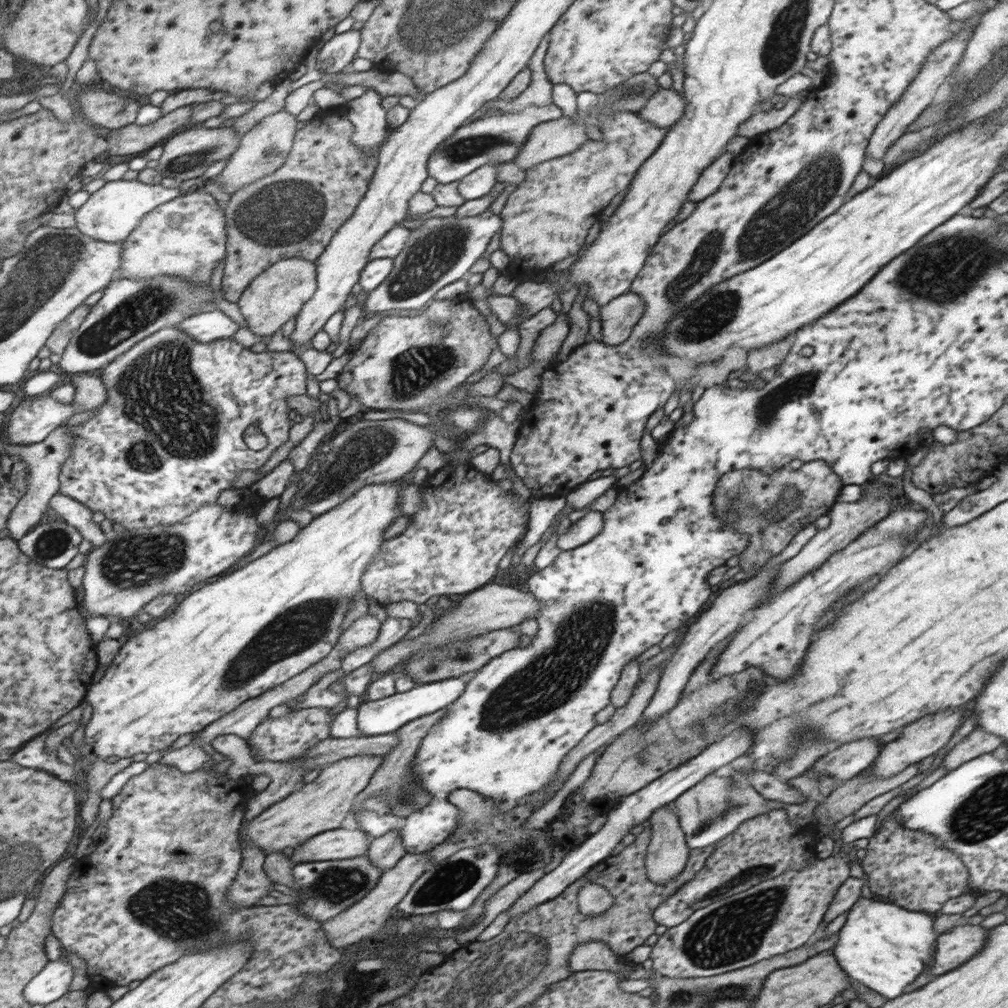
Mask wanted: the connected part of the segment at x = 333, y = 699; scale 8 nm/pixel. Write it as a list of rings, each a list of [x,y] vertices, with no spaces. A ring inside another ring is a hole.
[[[341,669],[333,670],[333,672],[327,672],[325,676],[322,676],[305,694],[302,694],[302,698],[293,698],[293,700],[287,700],[283,705],[289,706],[296,710],[321,707],[332,708],[337,703],[346,699],[346,696],[334,692],[330,692],[328,689],[329,684],[335,682],[337,679],[343,677]],[[315,702],[315,703],[313,703]]]

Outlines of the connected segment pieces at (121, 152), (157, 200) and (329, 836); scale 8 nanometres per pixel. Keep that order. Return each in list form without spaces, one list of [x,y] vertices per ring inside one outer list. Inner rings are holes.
[[[193,106],[177,108],[159,121],[146,126],[131,124],[112,129],[110,137],[106,138],[108,142],[106,154],[125,157],[151,150],[157,142],[173,137],[177,130],[182,131],[183,126],[189,124],[189,119],[193,117]]]
[[[137,179],[106,182],[76,209],[77,227],[81,232],[94,239],[123,243],[138,228],[146,214],[166,202],[175,200],[179,195],[181,195],[181,190],[178,186],[169,189],[160,184],[144,184]]]
[[[338,828],[310,838],[294,849],[290,859],[295,863],[339,860],[365,855],[371,838],[359,829]]]

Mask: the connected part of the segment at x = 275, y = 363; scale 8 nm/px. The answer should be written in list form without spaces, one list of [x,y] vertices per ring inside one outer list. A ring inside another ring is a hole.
[[[167,327],[161,329],[155,334],[151,334],[141,342],[135,343],[104,370],[100,375],[107,387],[109,396],[107,400],[96,409],[88,421],[68,426],[68,432],[74,434],[74,443],[72,444],[71,456],[64,462],[61,468],[60,489],[58,493],[69,496],[88,506],[94,512],[102,512],[109,521],[119,523],[124,530],[153,529],[155,526],[164,525],[166,528],[181,523],[181,521],[191,517],[195,510],[202,508],[208,502],[217,502],[223,490],[233,489],[233,484],[237,476],[243,470],[257,471],[261,466],[269,462],[269,458],[277,452],[279,446],[283,446],[289,440],[292,422],[290,421],[289,410],[291,410],[288,398],[290,396],[300,396],[308,392],[307,367],[299,358],[297,352],[271,352],[269,350],[263,353],[251,352],[243,344],[239,344],[233,339],[219,339],[208,343],[202,343],[195,340],[189,333],[186,333],[181,327]],[[249,426],[260,427],[265,434],[268,445],[258,452],[251,450],[243,438]]]

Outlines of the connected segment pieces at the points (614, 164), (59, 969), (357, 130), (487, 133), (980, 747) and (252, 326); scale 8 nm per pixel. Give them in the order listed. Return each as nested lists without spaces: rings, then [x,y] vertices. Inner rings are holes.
[[[615,112],[611,118],[605,118],[598,129],[600,139],[587,139],[572,153],[551,158],[525,170],[525,178],[509,193],[498,214],[502,218],[499,249],[507,255],[509,263],[504,272],[499,274],[516,280],[518,284],[531,280],[536,274],[575,255],[582,248],[591,225],[599,222],[599,211],[607,206],[615,194],[629,188],[634,174],[641,168],[643,161],[657,150],[667,132],[667,127],[653,126],[631,112]]]
[[[62,956],[49,962],[41,974],[37,974],[26,986],[24,996],[29,1004],[47,1006],[68,994],[74,981],[75,970]]]
[[[373,89],[366,90],[361,96],[351,99],[347,104],[347,118],[354,132],[351,142],[366,155],[377,152],[378,144],[385,136],[386,111],[380,106],[381,96]]]
[[[553,84],[551,91],[552,102],[545,106],[529,105],[523,111],[509,113],[498,110],[497,114],[478,118],[467,126],[459,126],[449,137],[446,138],[427,161],[427,170],[430,177],[439,184],[459,181],[467,177],[478,166],[488,162],[509,163],[515,158],[517,151],[526,141],[526,138],[534,126],[539,123],[558,119],[563,116],[566,118],[578,118],[576,92],[567,84]]]
[[[974,728],[970,734],[965,736],[962,741],[957,742],[943,756],[939,766],[949,771],[953,770],[980,754],[995,750],[1001,743],[1003,743],[1003,739],[985,734],[985,732],[981,732],[980,728]]]
[[[286,259],[275,263],[261,273],[245,289],[239,299],[240,312],[248,328],[259,336],[273,336],[289,320],[298,318],[303,307],[318,292],[318,267],[304,259]]]

